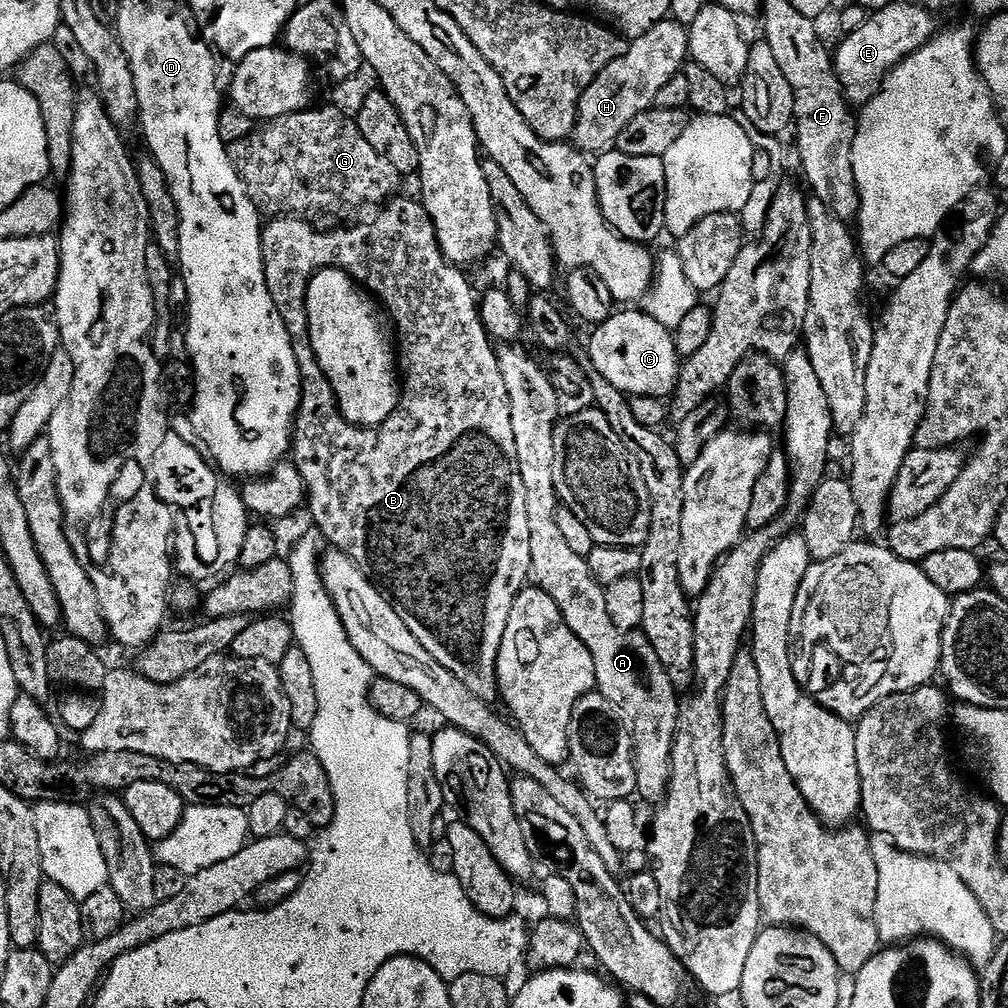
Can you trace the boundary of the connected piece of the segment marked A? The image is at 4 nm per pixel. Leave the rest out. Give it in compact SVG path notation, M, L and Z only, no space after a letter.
M504 344L497 349L499 368L506 381L511 398L511 418L514 422L512 441L527 494L527 514L530 523L531 575L535 583L562 610L566 626L590 650L594 658L596 688L603 692L614 706L618 706L634 725L638 737L638 752L643 758L636 761L636 791L639 799L663 801L672 781L672 747L680 726L681 701L676 701L678 690L670 682L670 674L662 666L654 646L644 637L643 631L619 632L610 622L606 610L605 585L599 584L590 574L588 561L570 550L562 530L558 530L556 510L560 502L558 493L558 444L556 426L560 422L554 388L549 373L520 348L518 344Z

